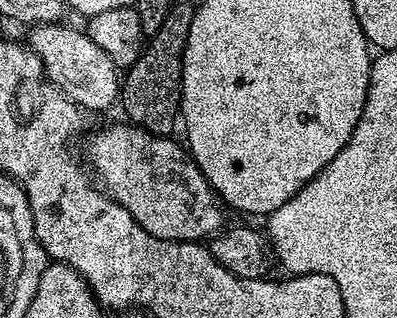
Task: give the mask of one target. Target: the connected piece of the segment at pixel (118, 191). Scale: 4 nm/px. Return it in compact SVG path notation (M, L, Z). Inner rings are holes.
M122 122L104 127L86 146L85 161L101 189L152 236L169 242L197 243L215 237L224 226L223 207L194 159L173 142L173 137L149 134Z

